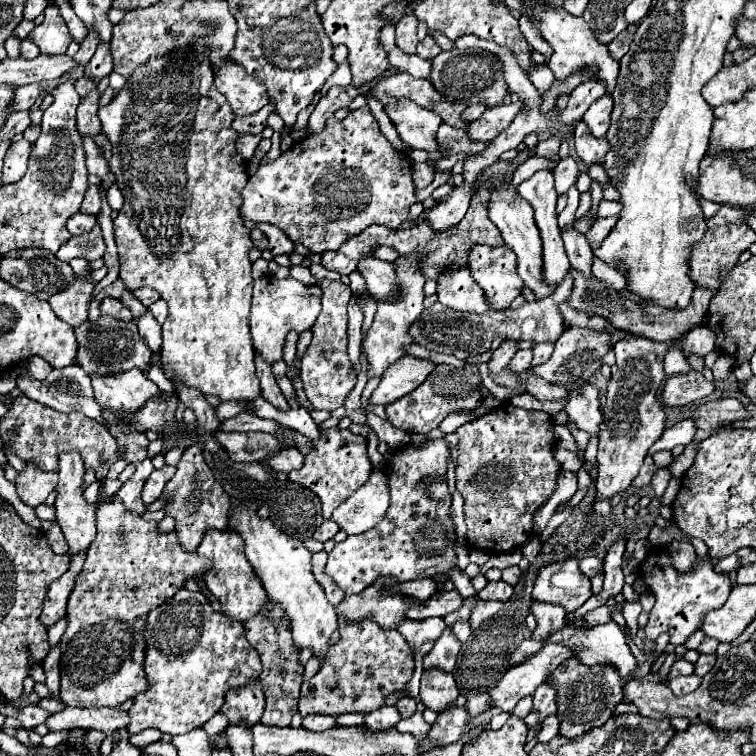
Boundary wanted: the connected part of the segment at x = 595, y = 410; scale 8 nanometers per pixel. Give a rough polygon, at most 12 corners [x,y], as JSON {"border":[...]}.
{"border":[[570,387],[564,411],[576,429],[598,437],[598,389]]}

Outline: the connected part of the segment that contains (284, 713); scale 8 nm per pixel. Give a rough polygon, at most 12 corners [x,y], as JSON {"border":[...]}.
{"border":[[284,611],[244,623],[258,651],[264,725],[298,713],[302,671]]}

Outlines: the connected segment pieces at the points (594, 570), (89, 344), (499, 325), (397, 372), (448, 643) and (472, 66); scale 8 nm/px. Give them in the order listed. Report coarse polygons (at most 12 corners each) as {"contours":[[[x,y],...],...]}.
{"contours":[[[584,557],[580,569],[586,577],[602,573],[604,561],[598,557]],[[132,321],[84,323],[76,365],[90,373],[148,369],[152,351]],[[568,271],[552,297],[474,315],[440,303],[410,327],[414,341],[462,361],[496,337],[554,343],[558,303]],[[402,357],[384,371],[372,405],[412,393],[434,363]],[[446,627],[434,647],[424,655],[424,669],[450,673],[460,643]],[[454,47],[432,59],[446,101],[496,107],[510,95],[494,53]]]}

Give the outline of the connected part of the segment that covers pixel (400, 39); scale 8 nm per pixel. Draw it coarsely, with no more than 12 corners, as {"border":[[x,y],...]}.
{"border":[[406,15],[396,23],[396,45],[416,53],[418,17]]}

